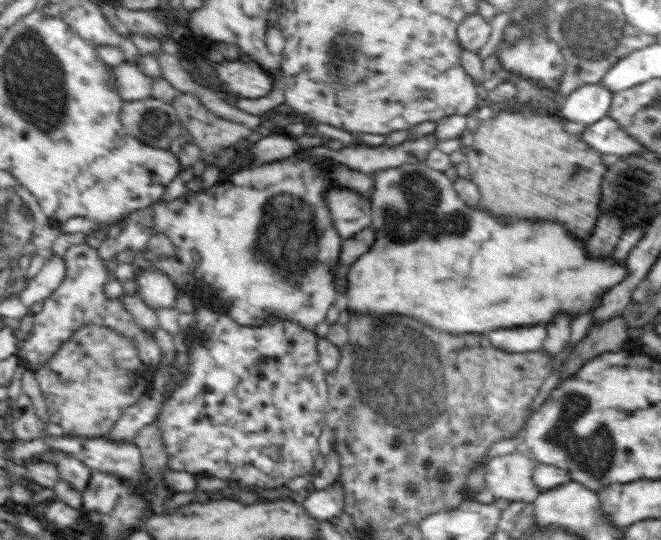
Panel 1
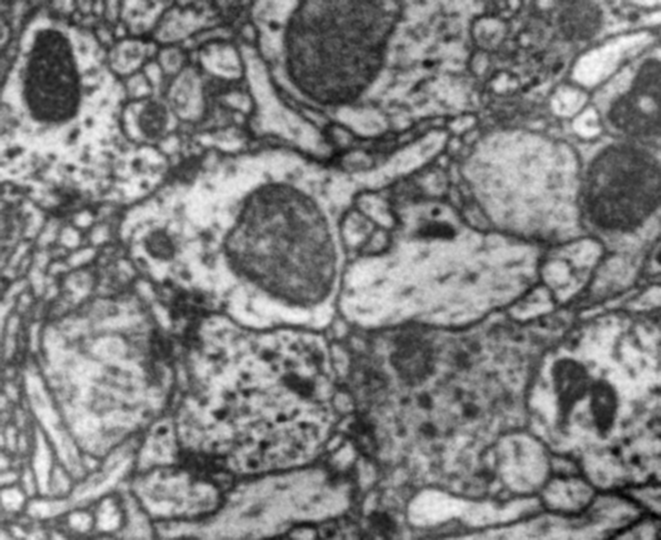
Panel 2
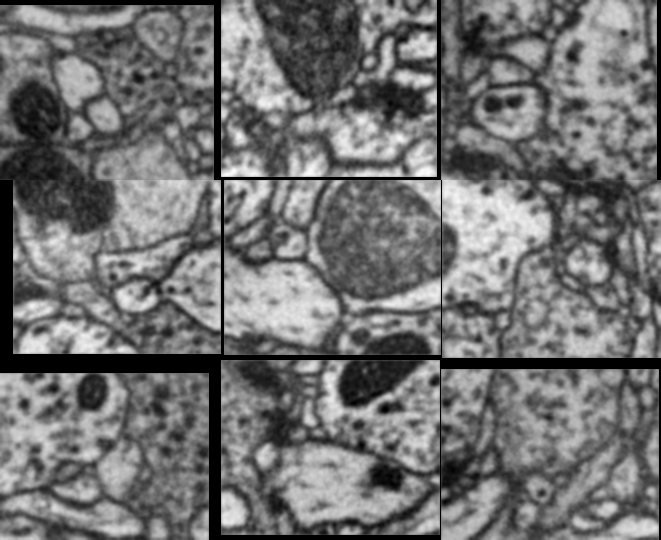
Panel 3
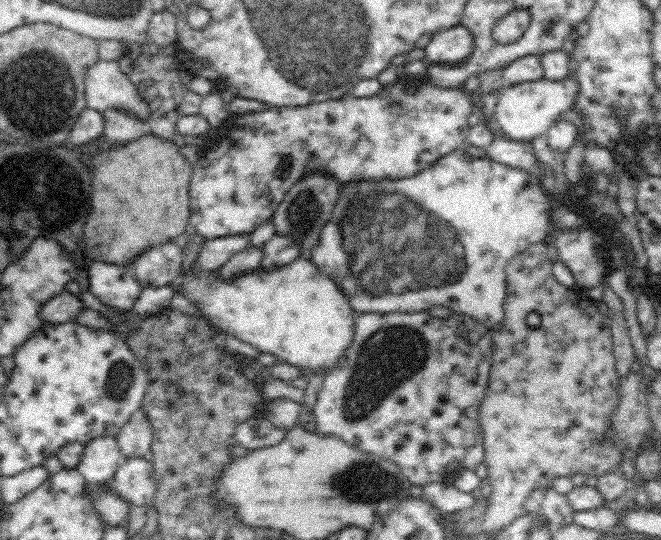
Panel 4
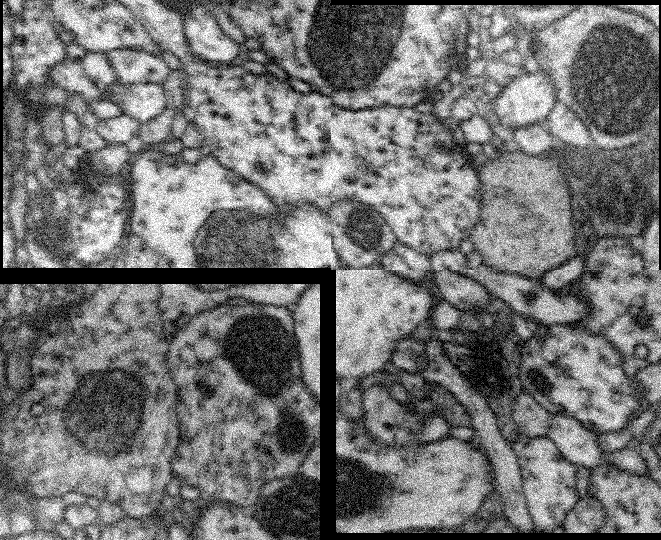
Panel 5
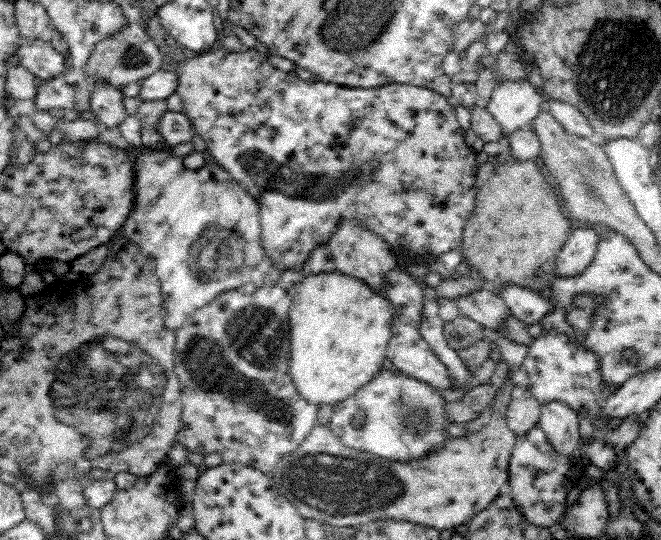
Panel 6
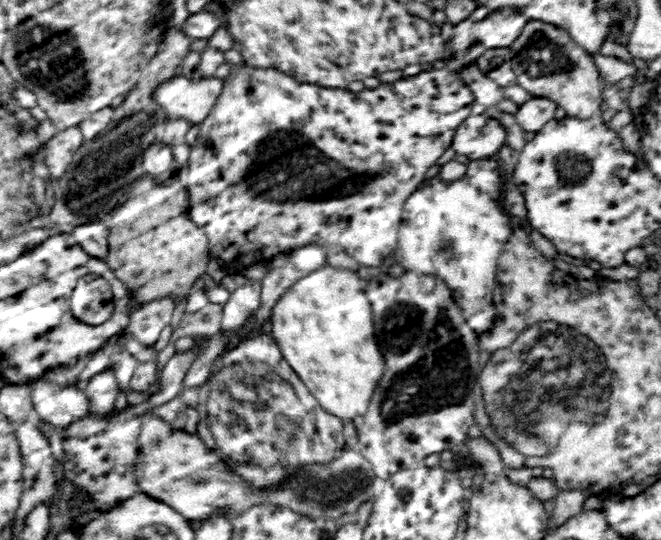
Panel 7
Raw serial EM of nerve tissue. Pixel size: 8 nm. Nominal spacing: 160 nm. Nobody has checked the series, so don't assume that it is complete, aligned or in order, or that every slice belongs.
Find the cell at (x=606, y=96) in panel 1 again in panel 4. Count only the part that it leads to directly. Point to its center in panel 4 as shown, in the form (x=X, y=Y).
(x=120, y=127)

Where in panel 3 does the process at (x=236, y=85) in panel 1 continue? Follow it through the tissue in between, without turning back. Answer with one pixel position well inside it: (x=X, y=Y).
(x=417, y=46)

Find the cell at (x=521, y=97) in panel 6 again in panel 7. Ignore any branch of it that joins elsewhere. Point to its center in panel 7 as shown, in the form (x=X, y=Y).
(x=195, y=99)

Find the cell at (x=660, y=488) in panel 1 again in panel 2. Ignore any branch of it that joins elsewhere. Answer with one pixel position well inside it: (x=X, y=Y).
(x=547, y=535)

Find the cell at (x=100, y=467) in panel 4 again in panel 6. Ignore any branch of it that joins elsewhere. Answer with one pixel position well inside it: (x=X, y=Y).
(x=559, y=422)

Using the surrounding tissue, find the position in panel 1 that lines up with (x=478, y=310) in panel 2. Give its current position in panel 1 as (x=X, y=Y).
(x=474, y=323)

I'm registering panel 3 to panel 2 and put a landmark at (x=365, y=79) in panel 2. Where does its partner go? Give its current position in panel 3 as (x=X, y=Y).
(x=289, y=63)

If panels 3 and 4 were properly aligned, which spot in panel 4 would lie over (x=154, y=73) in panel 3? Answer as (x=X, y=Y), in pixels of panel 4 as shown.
(x=158, y=74)

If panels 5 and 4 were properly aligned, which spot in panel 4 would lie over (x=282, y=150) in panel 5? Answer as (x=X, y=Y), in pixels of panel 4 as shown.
(x=384, y=148)

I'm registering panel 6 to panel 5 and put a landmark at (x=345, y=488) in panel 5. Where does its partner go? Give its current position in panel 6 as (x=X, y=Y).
(x=335, y=484)

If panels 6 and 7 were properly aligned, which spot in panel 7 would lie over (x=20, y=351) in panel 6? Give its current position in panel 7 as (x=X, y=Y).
(x=632, y=346)

